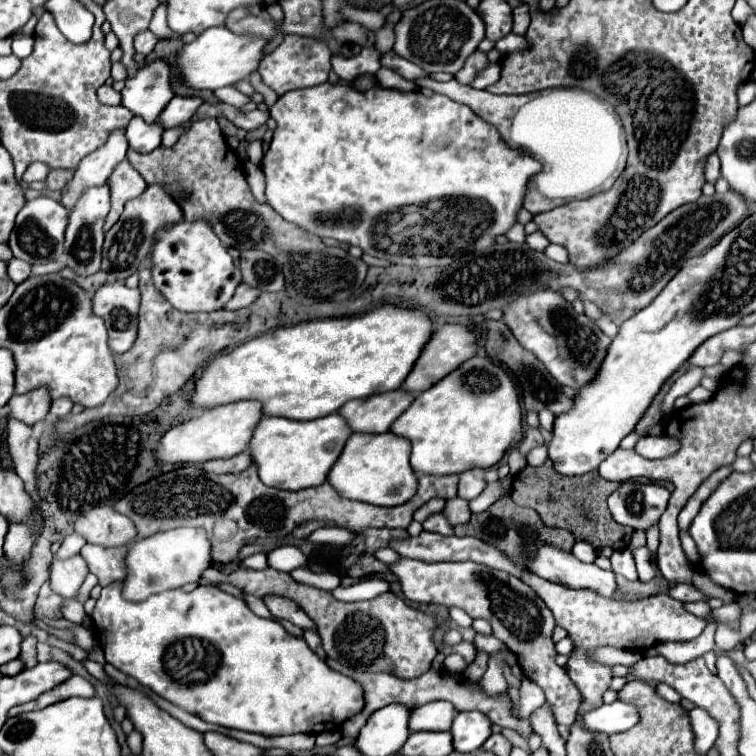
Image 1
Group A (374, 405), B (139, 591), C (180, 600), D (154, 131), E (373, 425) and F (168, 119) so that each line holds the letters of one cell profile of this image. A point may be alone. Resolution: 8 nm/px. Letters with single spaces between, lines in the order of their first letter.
A E
B
C
D
F

